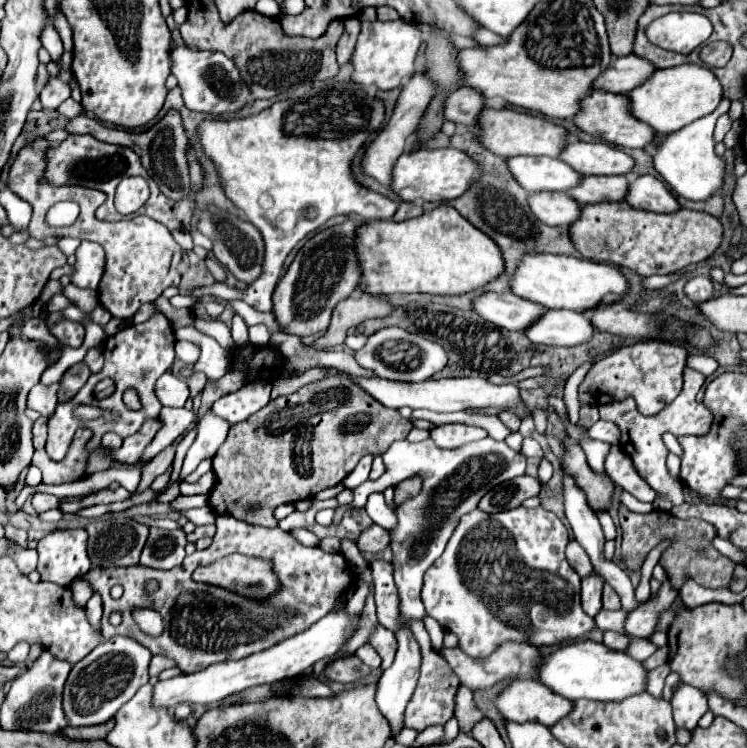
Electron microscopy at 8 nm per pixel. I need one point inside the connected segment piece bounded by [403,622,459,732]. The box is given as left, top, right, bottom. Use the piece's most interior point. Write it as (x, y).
(433, 702)

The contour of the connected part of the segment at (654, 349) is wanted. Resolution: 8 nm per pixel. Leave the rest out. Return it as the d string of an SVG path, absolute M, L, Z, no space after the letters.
M643 340L597 360L579 386L579 398L585 404L603 406L633 396L637 402L637 410L643 416L651 416L661 412L663 406L675 400L677 394L681 392L685 364L687 364L687 350L681 344Z

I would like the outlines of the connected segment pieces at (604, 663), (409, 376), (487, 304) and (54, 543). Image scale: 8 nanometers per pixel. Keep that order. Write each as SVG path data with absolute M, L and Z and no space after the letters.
M573 640L567 646L545 654L537 666L537 680L545 684L551 692L575 702L579 698L617 702L633 694L645 692L647 670L641 662L629 658L625 652L615 652L605 648L605 644L595 640Z
M395 326L373 332L367 338L367 344L355 352L355 360L361 368L375 372L375 376L379 376L379 378L401 380L401 382L429 380L447 366L445 350L439 344L433 344L431 340L425 340L423 336L411 334L411 332L407 332L403 328L395 328Z
M483 292L473 298L473 312L477 312L483 320L497 324L499 328L519 330L527 328L545 312L541 304L523 300L511 292Z
M83 528L57 530L47 534L37 544L41 580L69 586L77 576L89 572L87 532Z

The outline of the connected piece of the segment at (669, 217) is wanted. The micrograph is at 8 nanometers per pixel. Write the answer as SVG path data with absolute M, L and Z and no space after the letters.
M623 200L623 202L583 204L581 216L569 226L569 236L573 240L573 246L577 248L577 252L583 258L629 268L629 270L637 272L639 276L653 276L653 274L673 274L673 272L681 270L683 266L707 260L721 244L723 226L721 226L719 218L709 216L705 212L681 208L681 210L671 212L671 214L653 214L653 212L635 210Z

